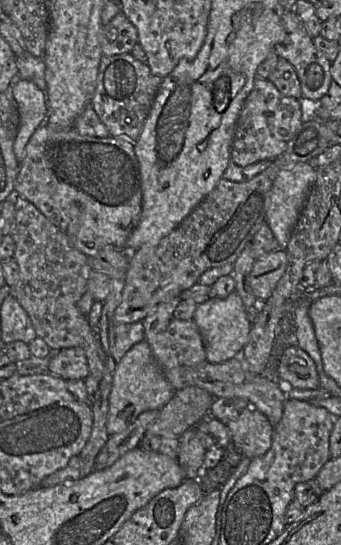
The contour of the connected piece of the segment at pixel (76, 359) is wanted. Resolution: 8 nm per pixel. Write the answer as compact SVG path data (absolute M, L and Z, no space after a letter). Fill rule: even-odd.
M73 347L53 352L47 372L59 376L65 381L84 380L90 375L84 349Z

